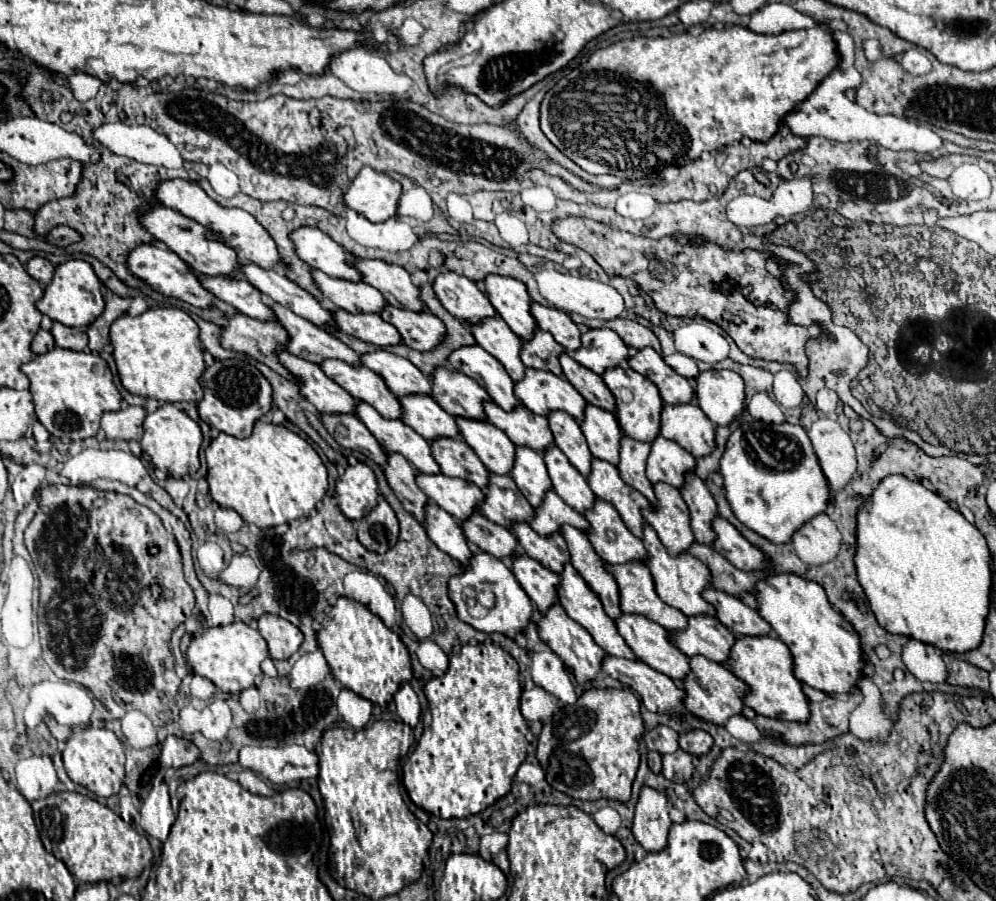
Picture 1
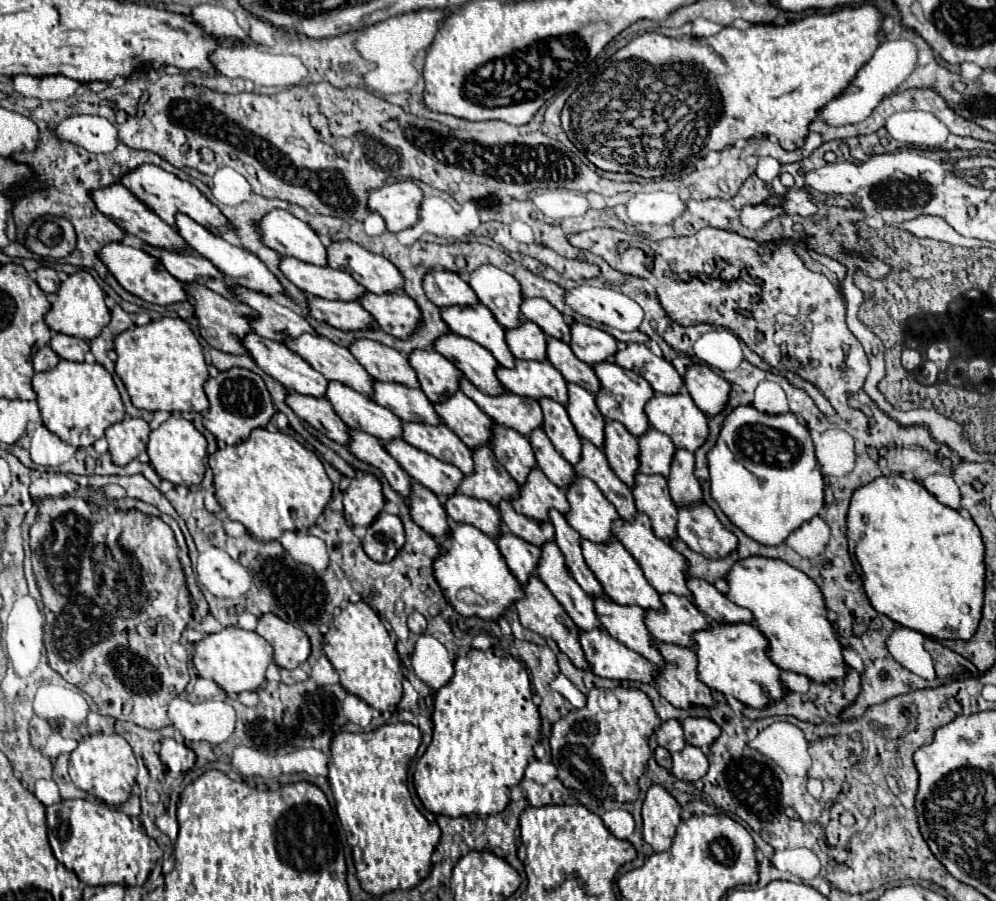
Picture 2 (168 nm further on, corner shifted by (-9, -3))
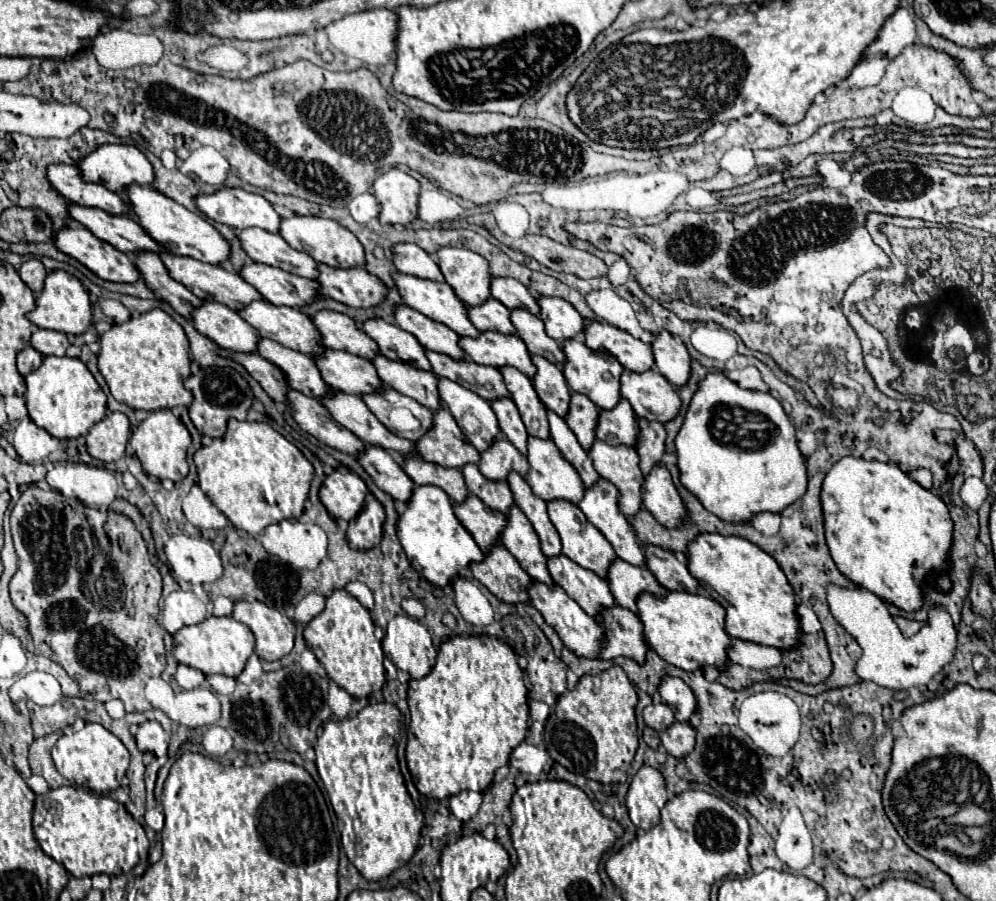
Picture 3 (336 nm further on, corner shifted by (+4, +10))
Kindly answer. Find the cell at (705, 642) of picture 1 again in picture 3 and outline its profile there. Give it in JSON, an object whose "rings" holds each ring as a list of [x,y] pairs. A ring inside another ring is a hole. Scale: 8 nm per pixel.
{"rings":[[[622,559],[612,561],[608,569],[608,585],[616,603],[630,611],[640,589],[648,589],[648,593],[664,593],[664,587],[656,581],[656,577],[652,577],[652,573],[648,573],[646,567],[636,567]]]}

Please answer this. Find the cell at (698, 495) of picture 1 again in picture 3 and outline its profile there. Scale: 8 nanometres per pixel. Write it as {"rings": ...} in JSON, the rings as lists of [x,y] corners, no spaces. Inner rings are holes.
{"rings":[[[636,417],[636,419],[638,419],[640,433],[638,433],[634,449],[640,459],[640,471],[648,475],[652,465],[658,465],[664,455],[666,431],[664,431],[664,425],[658,421],[648,421],[644,417]]]}

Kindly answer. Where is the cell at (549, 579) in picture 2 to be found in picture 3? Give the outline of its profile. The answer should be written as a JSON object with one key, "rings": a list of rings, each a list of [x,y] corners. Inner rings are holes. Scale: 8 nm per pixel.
{"rings":[[[516,505],[510,507],[506,515],[506,527],[500,533],[500,543],[514,555],[520,567],[534,581],[548,581],[548,585],[552,583],[552,577],[548,577],[548,569],[544,565],[546,555],[540,553],[540,541],[536,541],[532,525],[528,525],[528,519],[520,513],[520,509],[516,509]]]}

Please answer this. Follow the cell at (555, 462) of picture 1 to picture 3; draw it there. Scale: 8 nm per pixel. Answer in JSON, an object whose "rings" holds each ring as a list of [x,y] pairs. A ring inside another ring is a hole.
{"rings":[[[498,397],[490,401],[490,407],[498,417],[498,427],[504,437],[524,455],[528,447],[528,433],[524,429],[524,423],[520,421],[520,413],[516,413],[516,405],[512,405],[512,399]]]}

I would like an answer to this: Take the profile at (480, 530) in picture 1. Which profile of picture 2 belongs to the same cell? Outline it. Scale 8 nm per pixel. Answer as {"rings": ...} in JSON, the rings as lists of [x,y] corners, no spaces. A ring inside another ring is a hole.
{"rings":[[[455,494],[445,502],[445,510],[453,522],[475,526],[493,540],[497,540],[501,534],[501,516],[497,508],[489,506],[489,502],[485,500],[475,500],[465,494]]]}

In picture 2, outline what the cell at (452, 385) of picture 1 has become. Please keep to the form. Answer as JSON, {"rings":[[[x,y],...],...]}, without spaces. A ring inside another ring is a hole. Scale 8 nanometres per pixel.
{"rings":[[[415,350],[409,362],[417,372],[421,390],[431,402],[443,402],[459,390],[463,372],[435,350]]]}

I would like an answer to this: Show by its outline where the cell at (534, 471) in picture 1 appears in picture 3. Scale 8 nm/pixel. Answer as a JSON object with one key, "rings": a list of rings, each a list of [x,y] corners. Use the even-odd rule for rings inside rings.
{"rings":[[[438,377],[438,395],[478,451],[488,449],[488,445],[500,435],[496,415],[488,409],[488,401],[474,391],[446,377]]]}

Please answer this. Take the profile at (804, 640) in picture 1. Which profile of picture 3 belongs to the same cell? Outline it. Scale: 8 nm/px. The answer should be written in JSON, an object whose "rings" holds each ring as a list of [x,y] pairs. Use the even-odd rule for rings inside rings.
{"rings":[[[700,533],[688,543],[688,571],[698,579],[698,591],[716,599],[726,609],[726,633],[736,639],[768,645],[776,649],[792,649],[800,639],[800,625],[794,607],[794,593],[768,553],[752,545],[744,537]]]}

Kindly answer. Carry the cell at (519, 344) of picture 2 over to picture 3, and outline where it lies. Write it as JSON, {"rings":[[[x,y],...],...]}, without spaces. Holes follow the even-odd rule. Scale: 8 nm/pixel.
{"rings":[[[486,299],[482,305],[466,307],[466,315],[478,331],[500,331],[500,333],[514,333],[512,323],[508,321],[510,309],[506,309],[496,299]]]}

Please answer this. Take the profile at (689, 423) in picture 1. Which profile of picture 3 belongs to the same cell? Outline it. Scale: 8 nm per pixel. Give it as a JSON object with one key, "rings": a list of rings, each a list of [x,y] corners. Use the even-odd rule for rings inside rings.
{"rings":[[[656,369],[644,373],[624,371],[620,377],[620,395],[628,399],[638,417],[666,423],[680,411],[680,397],[676,389]]]}

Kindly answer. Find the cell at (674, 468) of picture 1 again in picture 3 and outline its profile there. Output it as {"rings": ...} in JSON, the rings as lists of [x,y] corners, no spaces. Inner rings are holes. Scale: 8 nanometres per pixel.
{"rings":[[[620,399],[614,409],[600,411],[596,439],[612,441],[612,445],[632,445],[632,441],[636,441],[636,415],[628,401]]]}

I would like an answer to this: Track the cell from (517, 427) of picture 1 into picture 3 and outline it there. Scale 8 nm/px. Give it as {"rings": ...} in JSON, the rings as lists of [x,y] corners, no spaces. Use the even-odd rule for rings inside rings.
{"rings":[[[426,351],[426,357],[432,365],[432,371],[438,377],[448,377],[450,381],[464,385],[466,389],[478,393],[486,401],[492,401],[492,397],[508,397],[508,391],[504,387],[504,381],[500,377],[500,371],[496,367],[486,367],[470,361],[468,357],[452,359],[444,353]]]}

